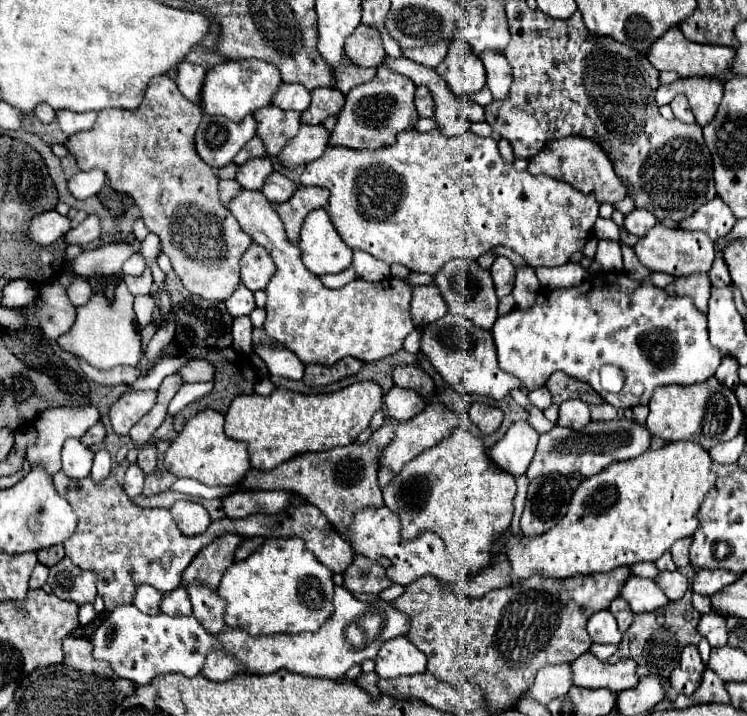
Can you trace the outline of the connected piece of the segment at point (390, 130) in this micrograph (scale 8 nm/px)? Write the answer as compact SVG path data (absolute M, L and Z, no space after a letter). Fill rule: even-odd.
M379 67L373 81L357 85L347 93L345 107L339 113L335 129L331 131L329 145L345 145L351 149L391 145L397 133L413 129L419 119L413 105L413 95L415 95L415 83L409 77L395 73L387 67Z

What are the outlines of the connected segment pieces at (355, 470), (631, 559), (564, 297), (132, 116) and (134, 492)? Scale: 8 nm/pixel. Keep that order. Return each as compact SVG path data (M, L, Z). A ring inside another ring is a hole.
M385 417L383 427L377 429L365 445L347 445L319 453L303 453L277 465L271 471L253 469L247 473L247 479L243 479L243 485L245 489L285 489L301 493L309 499L309 503L317 505L327 515L335 531L347 531L357 511L383 505L373 461L375 455L379 455L379 447L391 441L391 435L395 435L393 421Z
M691 441L669 443L661 449L649 449L635 459L611 463L611 467L605 467L601 473L581 481L571 497L567 515L555 525L553 531L533 539L515 539L505 535L505 539L499 539L499 547L495 547L495 551L499 553L509 549L513 577L517 579L525 579L531 573L545 573L551 577L571 577L575 573L589 575L639 561L657 561L675 541L691 537L697 531L697 511L715 483L715 473L711 467L713 459L709 451Z
M593 273L589 275L581 285L577 287L569 287L569 289L541 289L537 293L537 301L531 309L523 311L523 309L513 309L509 315L503 315L495 321L495 325L491 327L491 335L495 335L495 347L497 347L497 357L499 357L499 367L503 367L503 371L515 375L517 379L521 379L525 383L527 389L539 389L541 385L547 383L547 379L551 377L551 373L555 371L563 371L579 381L585 381L589 383L607 403L611 403L613 407L617 409L629 409L629 407L635 407L635 405L647 405L653 391L659 389L659 387L667 387L667 385L693 385L693 383L705 383L709 377L715 375L721 359L719 359L719 351L715 351L715 347L711 347L709 339L707 339L707 317L691 303L691 299L671 299L663 289L655 287L655 285L647 285L647 283L637 283L633 279L629 279L627 275L623 273ZM595 293L603 293L601 297L603 299L595 299L593 295ZM603 365L617 365L623 375L625 375L625 383L623 383L623 389L619 393L611 393L611 391L605 391L601 389L601 383L599 383L599 371Z
M167 75L163 79L153 79L151 87L147 87L145 99L139 111L123 111L123 109L107 109L101 111L93 129L81 131L67 139L67 149L75 155L81 171L101 169L109 177L109 183L115 191L127 193L133 197L139 207L145 225L151 233L157 233L163 245L163 253L169 255L175 273L181 277L183 285L203 299L223 301L227 295L235 291L239 281L239 259L253 243L253 239L241 231L239 223L235 223L233 215L223 207L217 195L217 175L213 167L203 163L195 149L195 131L203 119L203 111L199 105L189 103L181 91L175 87Z
M131 463L127 473L125 473L125 483L123 483L123 489L125 493L135 499L143 493L143 483L145 483L145 473L137 467L137 463Z

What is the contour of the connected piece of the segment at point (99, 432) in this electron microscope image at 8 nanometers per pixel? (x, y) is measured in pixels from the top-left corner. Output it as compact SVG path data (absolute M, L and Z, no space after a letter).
M99 421L97 425L93 425L79 441L85 445L85 447L91 447L91 445L99 445L99 443L103 443L105 441L105 437L107 437L107 431L105 431L105 425Z

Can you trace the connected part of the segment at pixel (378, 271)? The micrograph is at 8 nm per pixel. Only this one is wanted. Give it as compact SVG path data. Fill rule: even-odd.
M355 251L353 253L353 267L357 271L357 277L363 281L383 281L391 277L391 267L379 259L375 259L369 253L363 251Z

